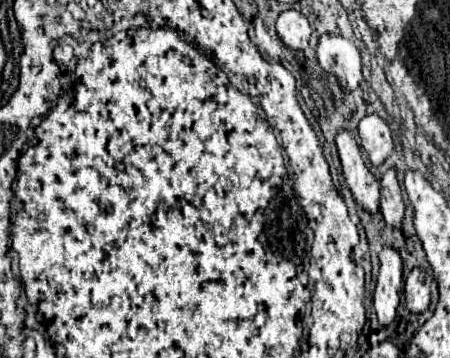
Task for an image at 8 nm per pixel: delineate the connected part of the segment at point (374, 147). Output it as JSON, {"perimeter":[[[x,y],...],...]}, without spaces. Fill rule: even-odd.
{"perimeter":[[[370,114],[360,120],[358,130],[360,130],[360,144],[366,150],[372,166],[376,166],[376,168],[382,166],[384,160],[394,150],[394,142],[392,142],[388,124],[380,116]]]}

